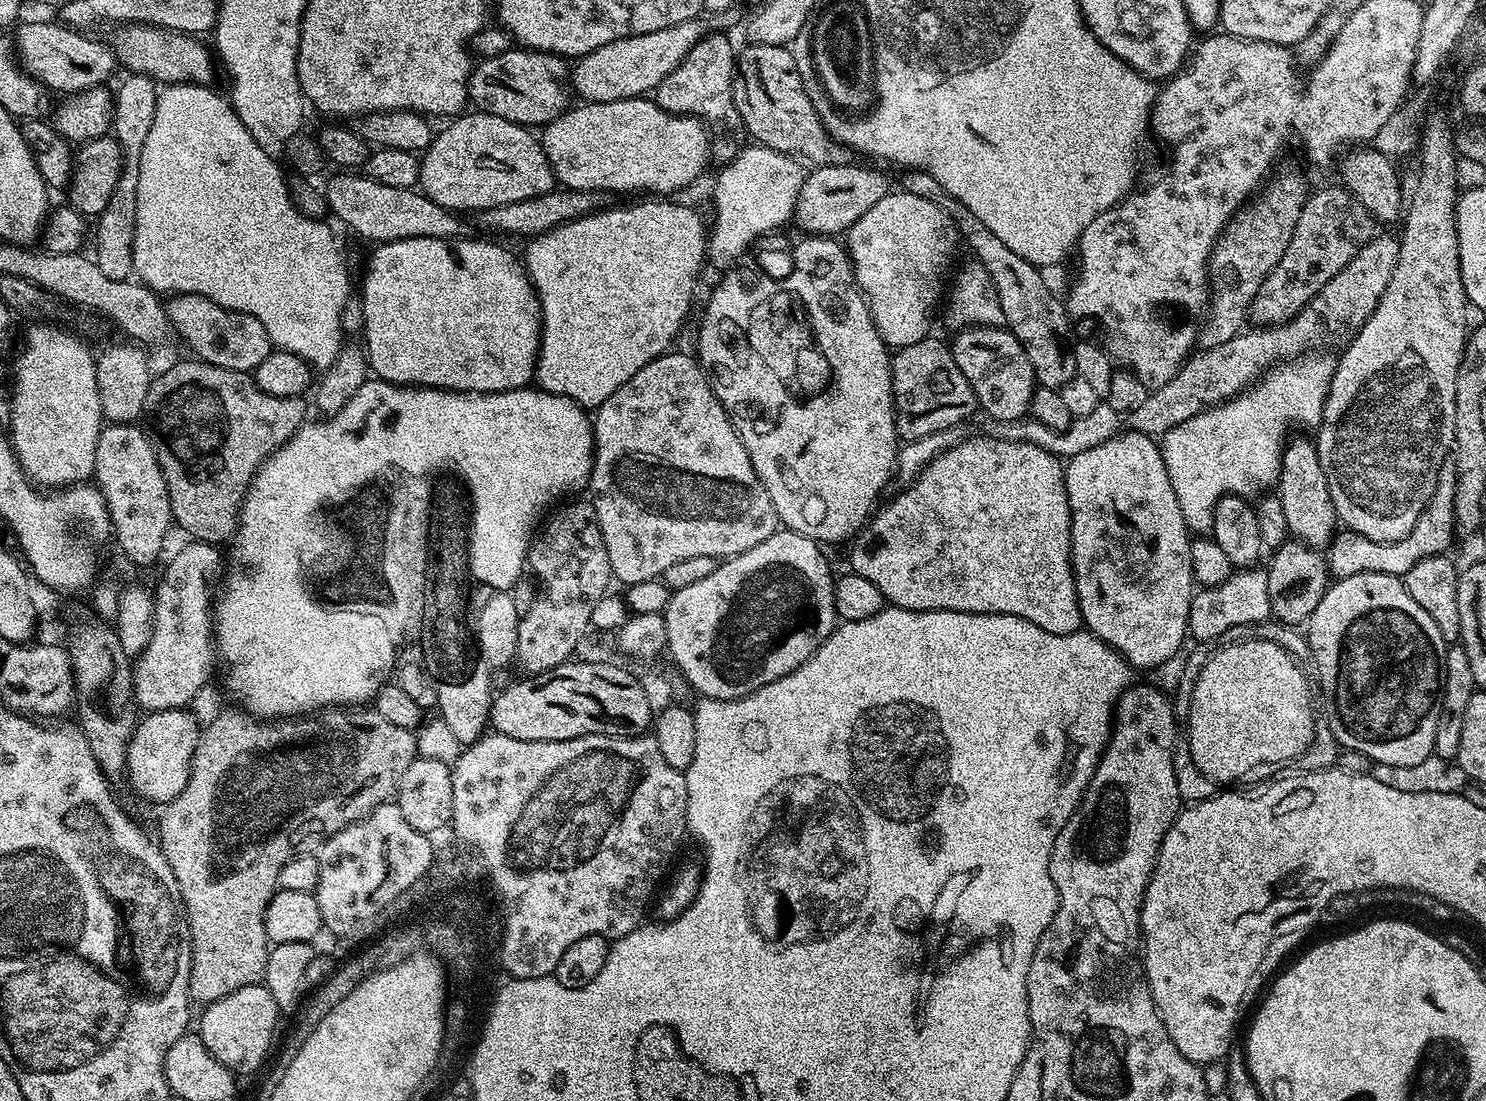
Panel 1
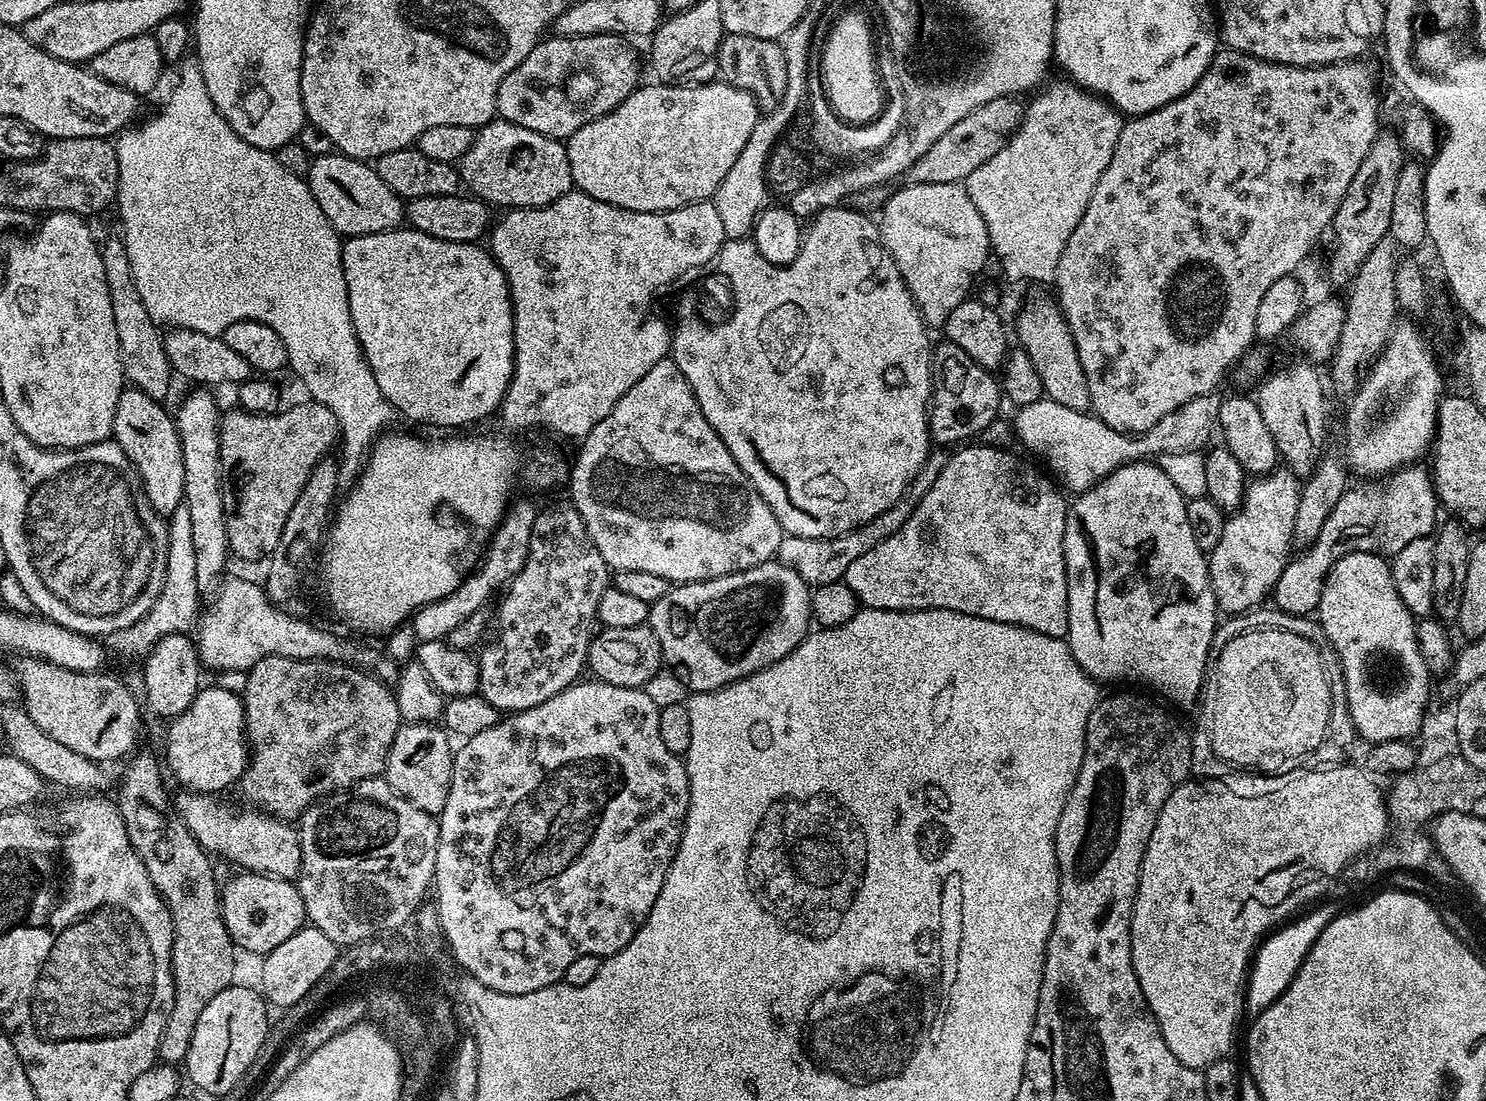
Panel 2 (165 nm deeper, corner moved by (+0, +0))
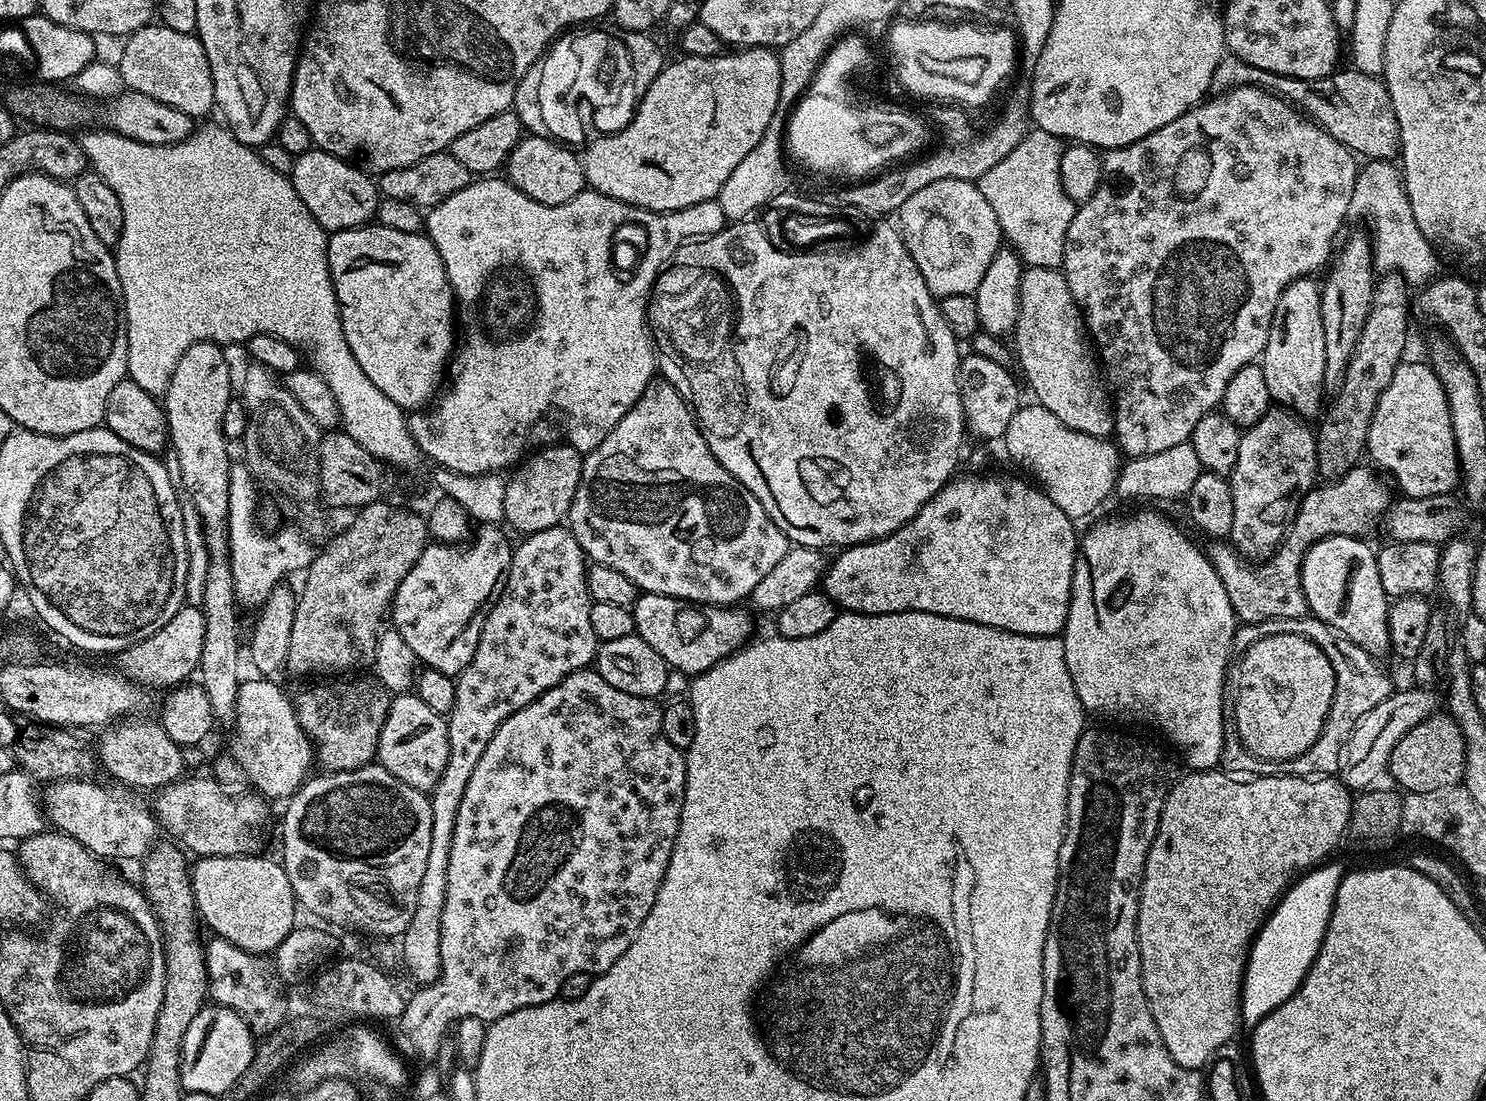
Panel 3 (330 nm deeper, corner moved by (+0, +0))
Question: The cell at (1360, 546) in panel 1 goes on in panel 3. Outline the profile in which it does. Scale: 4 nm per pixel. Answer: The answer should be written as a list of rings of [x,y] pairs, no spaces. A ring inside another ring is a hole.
[[[1364,467],[1351,468],[1345,476],[1324,482],[1324,485],[1321,483],[1313,486],[1300,499],[1296,517],[1292,520],[1288,533],[1284,535],[1284,541],[1267,560],[1249,562],[1228,542],[1212,542],[1209,543],[1212,545],[1207,545],[1208,560],[1214,566],[1218,578],[1222,578],[1222,586],[1226,586],[1230,606],[1235,610],[1240,624],[1257,624],[1267,620],[1309,615],[1306,594],[1302,590],[1302,562],[1310,546],[1328,536],[1368,538],[1375,528],[1381,527],[1393,505],[1393,489],[1379,471]]]

